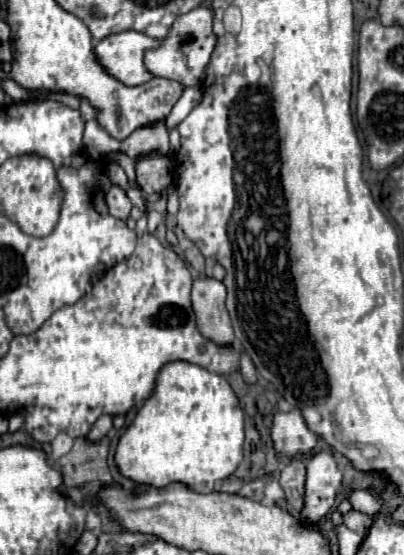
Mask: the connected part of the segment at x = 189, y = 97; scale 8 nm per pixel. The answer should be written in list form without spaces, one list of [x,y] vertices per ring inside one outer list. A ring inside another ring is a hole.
[[[184,87],[184,93],[182,93],[182,97],[178,99],[178,103],[172,107],[172,111],[170,111],[170,115],[168,115],[168,119],[164,119],[164,125],[166,125],[166,129],[172,129],[172,127],[176,127],[198,103],[200,103],[200,99],[202,99],[202,91],[200,91],[200,87]]]

